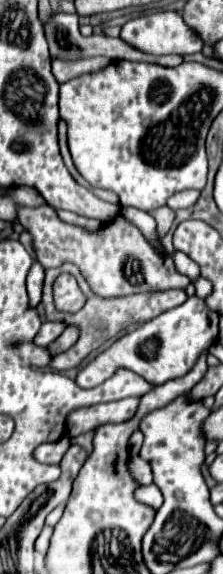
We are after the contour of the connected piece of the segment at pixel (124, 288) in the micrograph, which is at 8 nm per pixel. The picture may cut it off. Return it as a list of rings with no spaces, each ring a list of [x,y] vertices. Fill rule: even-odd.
[[[48,205],[40,207],[18,207],[18,219],[22,227],[32,235],[32,249],[36,261],[44,267],[60,267],[62,263],[74,263],[92,291],[100,297],[132,295],[136,291],[164,291],[164,289],[186,289],[190,279],[176,271],[174,261],[168,253],[156,251],[142,231],[128,223],[122,215],[104,223],[96,233],[84,227],[64,223],[56,211]]]

